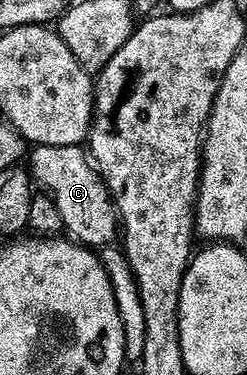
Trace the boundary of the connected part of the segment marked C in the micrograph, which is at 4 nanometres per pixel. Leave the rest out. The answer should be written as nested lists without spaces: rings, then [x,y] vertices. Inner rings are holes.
[[[34,145],[27,156],[27,168],[32,181],[48,194],[57,207],[62,227],[70,237],[90,248],[112,245],[116,241],[119,219],[113,200],[81,146]]]

